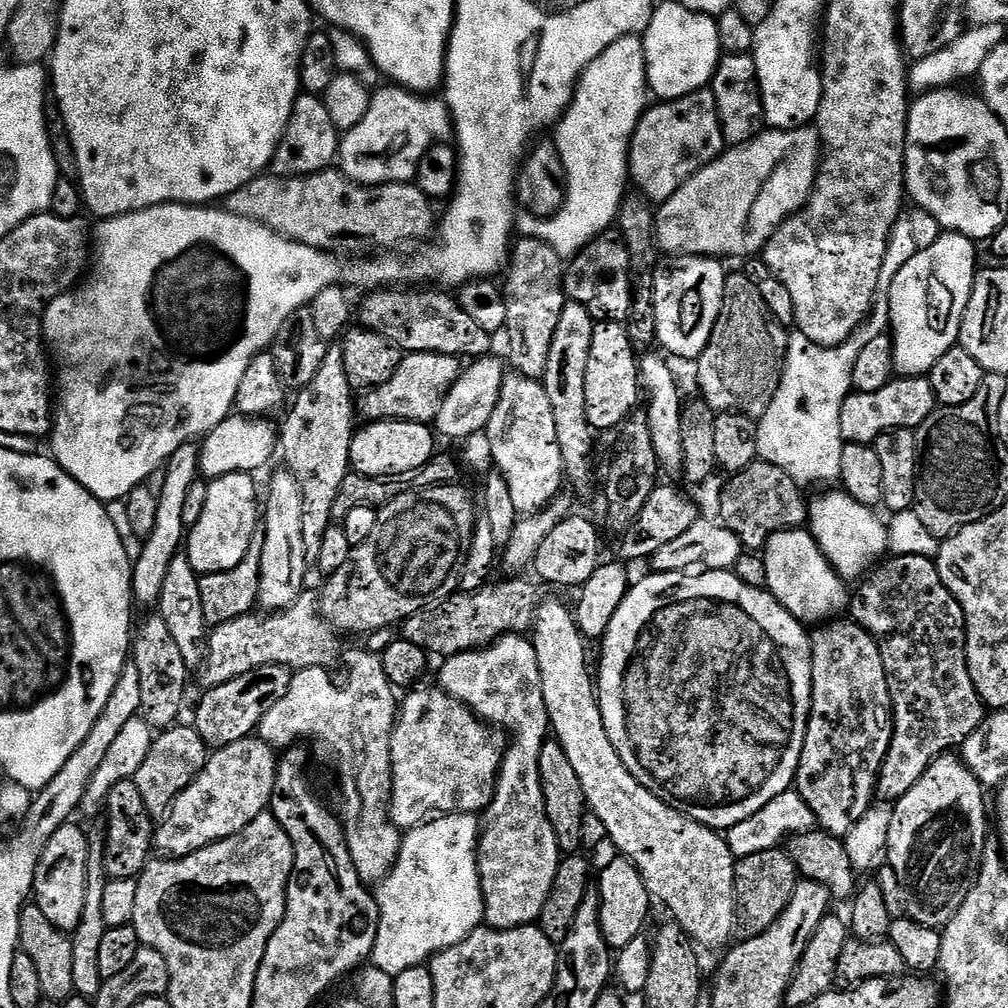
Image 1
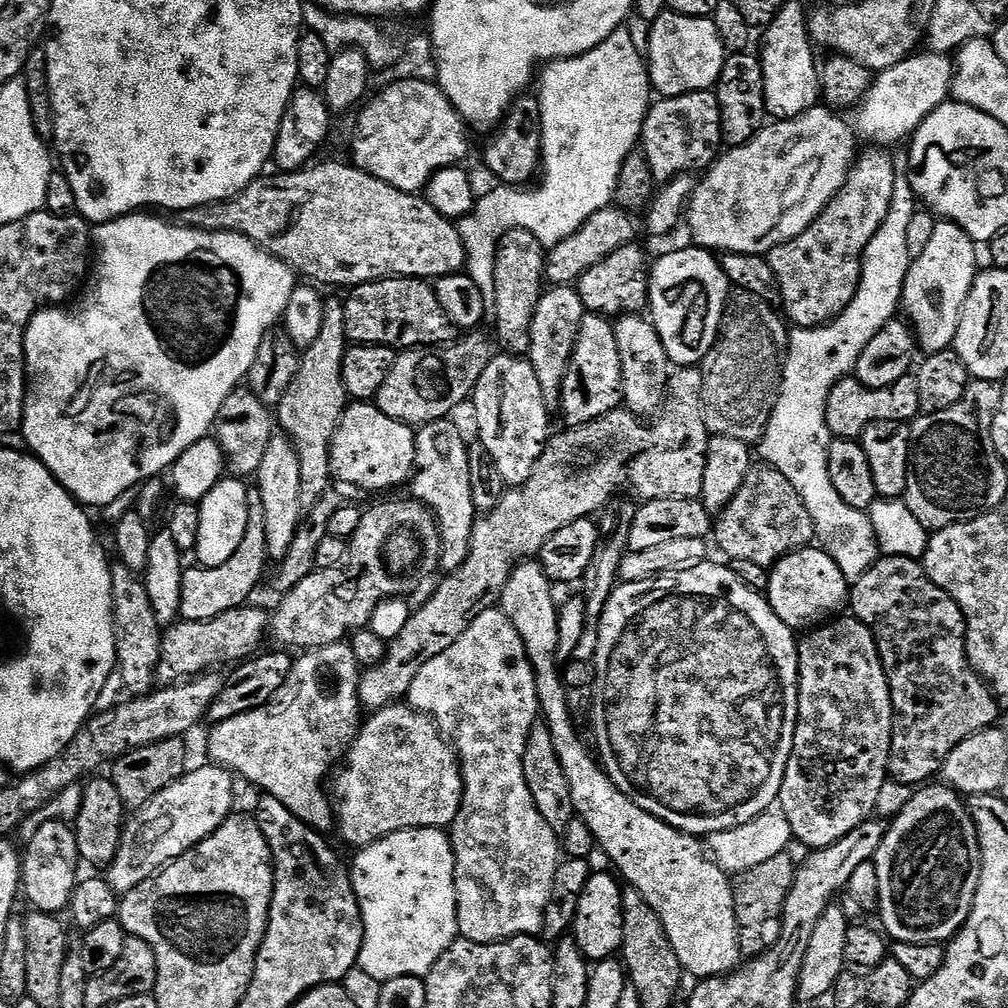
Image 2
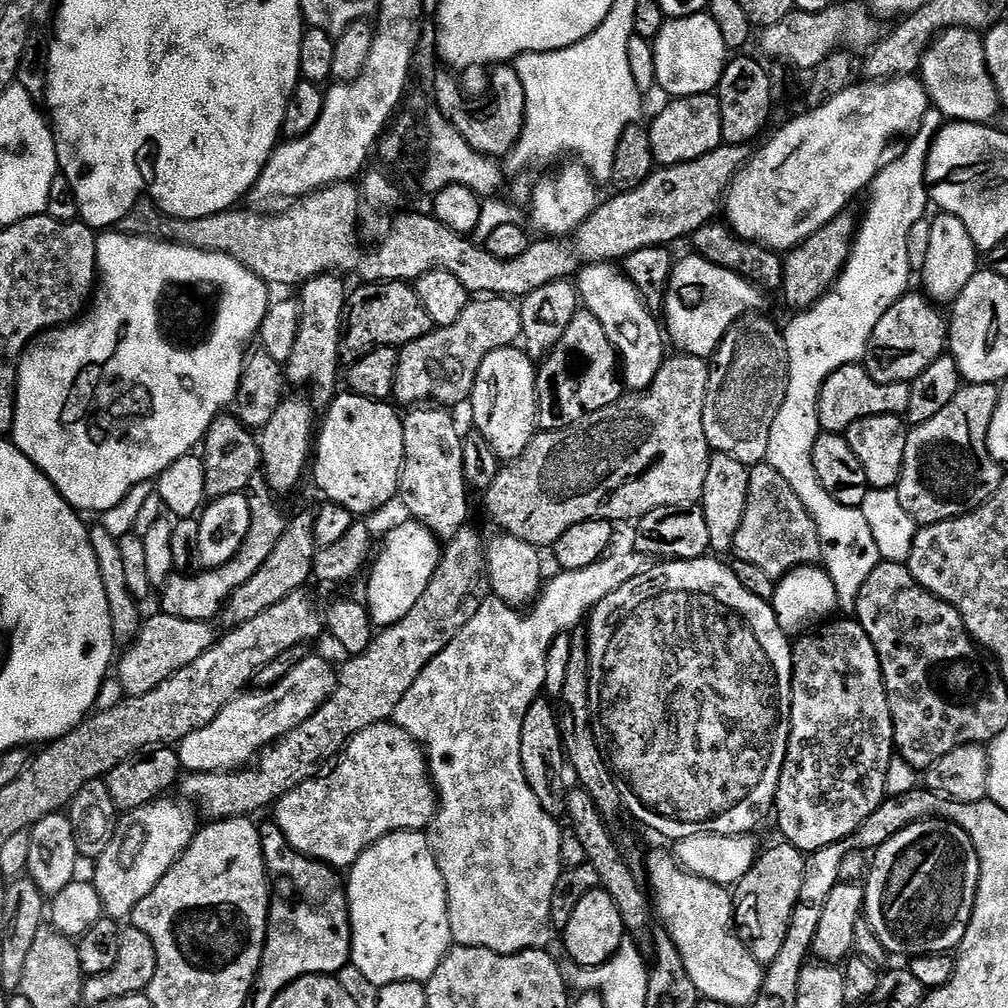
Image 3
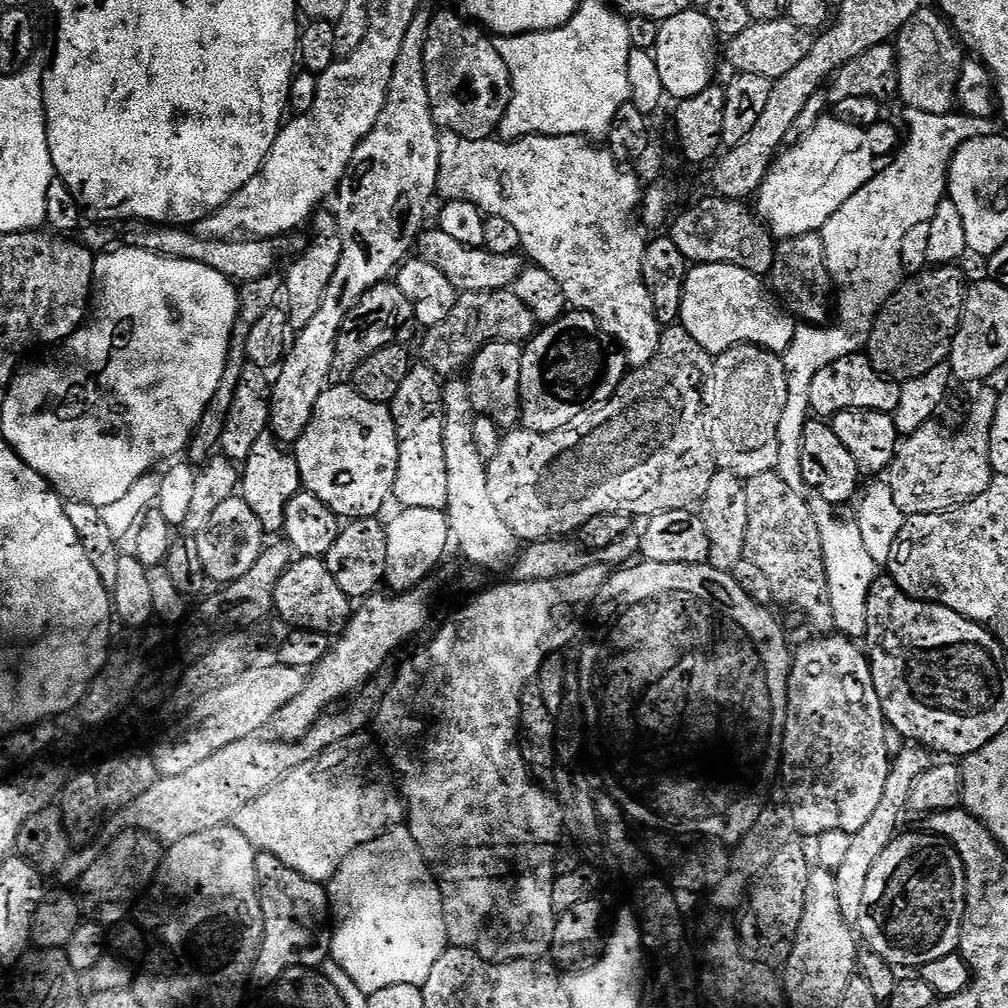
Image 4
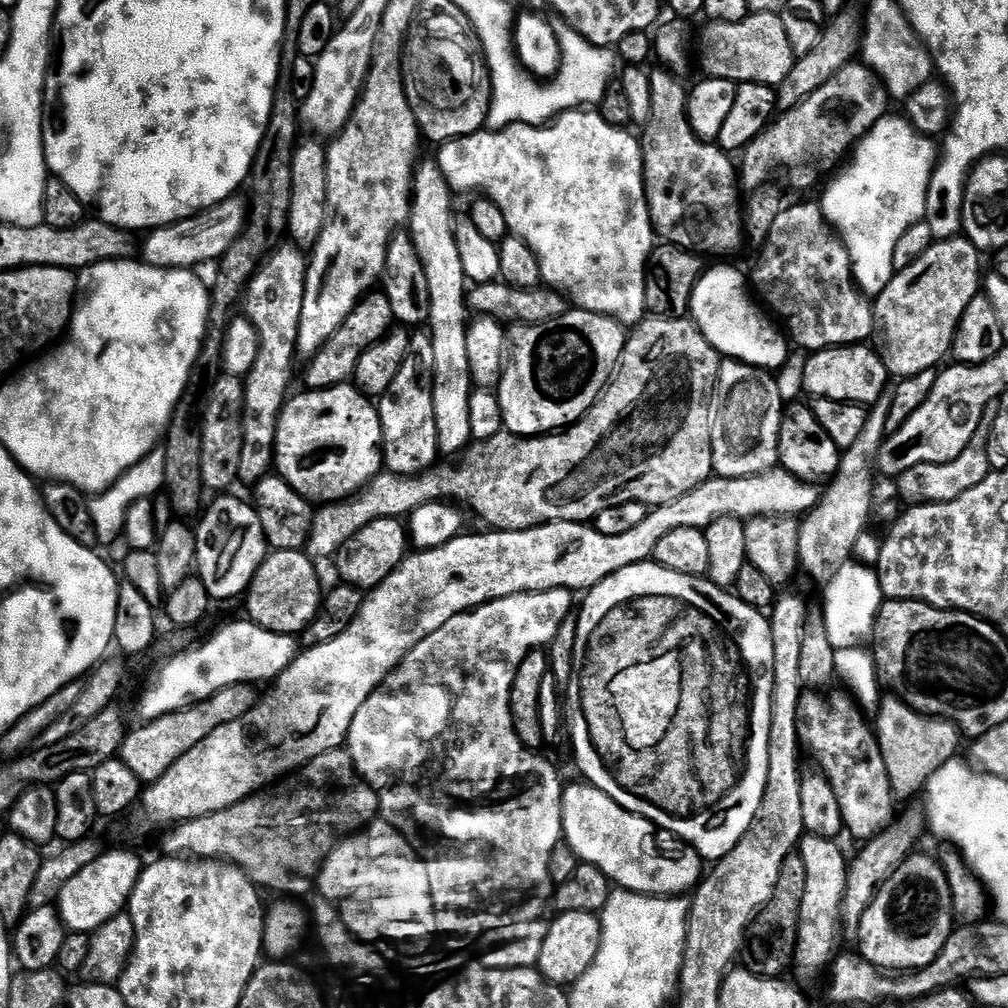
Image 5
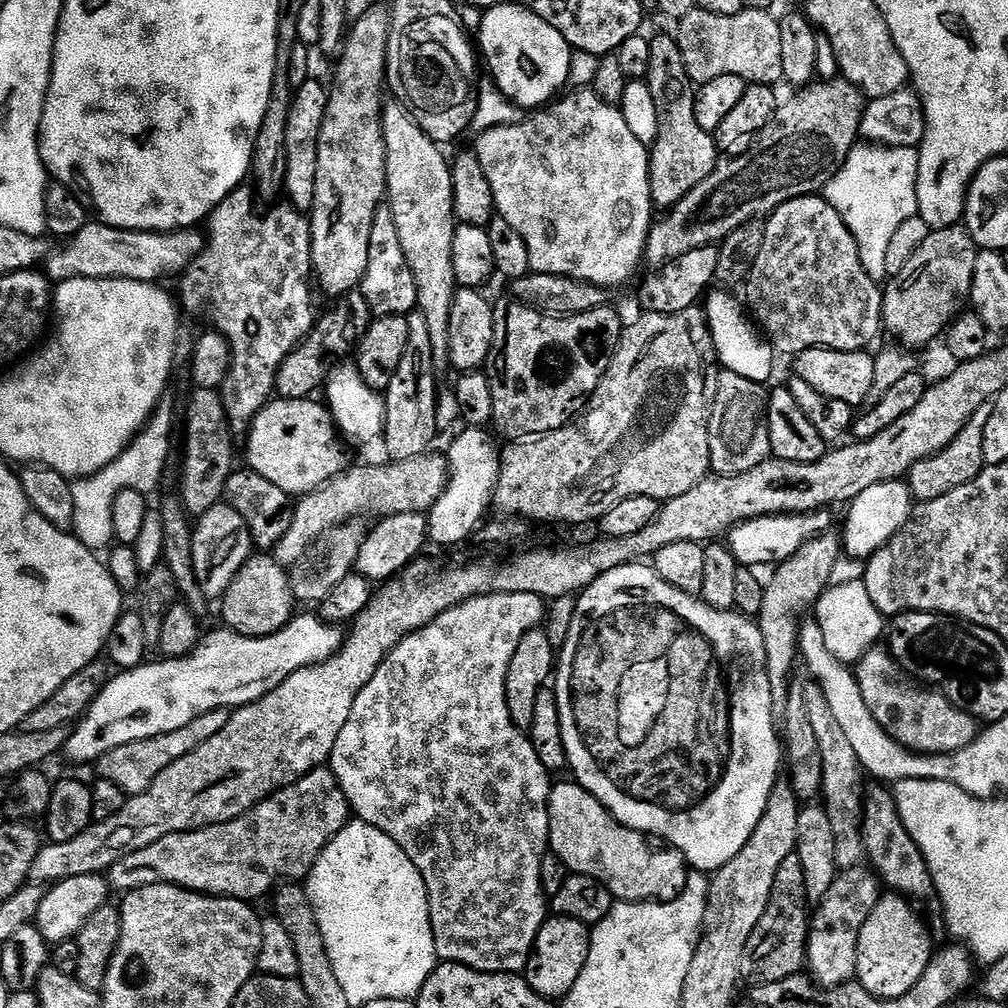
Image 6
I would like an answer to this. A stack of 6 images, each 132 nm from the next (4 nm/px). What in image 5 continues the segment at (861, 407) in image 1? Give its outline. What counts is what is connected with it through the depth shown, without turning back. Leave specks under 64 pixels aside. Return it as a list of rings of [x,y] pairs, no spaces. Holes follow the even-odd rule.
[[[863,343],[848,344],[844,348],[824,348],[820,352],[813,352],[802,364],[802,388],[805,393],[809,392],[809,397],[830,398],[834,402],[846,402],[847,404],[862,404],[871,406],[881,403],[884,387],[890,381],[890,373],[882,362],[882,358],[877,354],[875,347],[865,346]]]

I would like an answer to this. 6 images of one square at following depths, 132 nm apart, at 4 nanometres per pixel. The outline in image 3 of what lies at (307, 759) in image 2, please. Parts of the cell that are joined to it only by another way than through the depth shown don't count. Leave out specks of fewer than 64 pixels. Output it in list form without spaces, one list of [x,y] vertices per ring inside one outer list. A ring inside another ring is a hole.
[[[310,654],[282,682],[273,688],[253,691],[253,696],[241,694],[227,704],[217,714],[214,722],[205,728],[190,733],[185,740],[179,741],[180,766],[185,773],[231,772],[251,765],[269,744],[281,740],[290,730],[302,726],[323,704],[332,697],[338,679],[337,669],[332,669],[328,660],[316,654]],[[312,676],[324,676],[319,684]],[[320,688],[320,693],[316,693]],[[308,691],[312,693],[308,696]]]

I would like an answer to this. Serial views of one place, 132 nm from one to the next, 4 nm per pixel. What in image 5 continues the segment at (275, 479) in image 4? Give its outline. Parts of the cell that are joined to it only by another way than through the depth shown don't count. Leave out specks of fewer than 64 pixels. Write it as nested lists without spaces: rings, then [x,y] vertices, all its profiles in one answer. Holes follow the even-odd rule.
[[[295,246],[277,247],[260,265],[256,277],[248,284],[242,301],[243,315],[258,330],[260,349],[254,366],[244,380],[244,417],[242,448],[238,458],[236,479],[242,485],[254,486],[273,471],[276,458],[276,423],[284,409],[288,378],[296,353],[296,339],[302,318],[304,282],[308,278],[309,261]]]

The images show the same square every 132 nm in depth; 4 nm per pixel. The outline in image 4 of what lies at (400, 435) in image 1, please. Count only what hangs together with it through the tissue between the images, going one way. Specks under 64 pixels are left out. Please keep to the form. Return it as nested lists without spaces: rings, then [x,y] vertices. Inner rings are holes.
[[[351,386],[325,387],[304,433],[294,445],[294,455],[303,491],[314,494],[314,498],[322,498],[336,517],[348,522],[379,517],[384,503],[389,503],[398,470],[399,446],[391,407],[362,398]]]

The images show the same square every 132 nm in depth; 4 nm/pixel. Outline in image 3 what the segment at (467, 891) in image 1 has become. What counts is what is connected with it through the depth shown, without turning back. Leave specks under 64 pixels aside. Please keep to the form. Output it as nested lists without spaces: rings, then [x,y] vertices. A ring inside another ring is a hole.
[[[423,831],[392,832],[374,842],[347,873],[346,887],[352,923],[351,967],[356,967],[375,986],[403,980],[426,982],[432,977],[454,941],[450,934],[446,882],[442,878],[442,870],[438,870],[427,835]]]

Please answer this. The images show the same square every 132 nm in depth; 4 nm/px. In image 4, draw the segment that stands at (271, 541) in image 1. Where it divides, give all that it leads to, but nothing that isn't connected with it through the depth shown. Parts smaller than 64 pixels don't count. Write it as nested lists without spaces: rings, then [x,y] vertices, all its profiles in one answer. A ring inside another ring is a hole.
[[[324,300],[314,318],[310,318],[307,326],[299,329],[296,341],[291,341],[286,355],[270,384],[268,401],[268,428],[271,435],[281,445],[292,446],[299,440],[310,418],[318,398],[323,394],[326,381],[332,371],[336,339],[344,316],[348,313],[346,306],[326,306]],[[280,372],[280,373],[279,373]],[[324,379],[326,381],[324,381]]]

